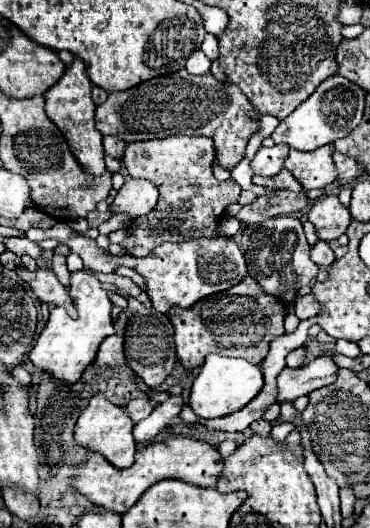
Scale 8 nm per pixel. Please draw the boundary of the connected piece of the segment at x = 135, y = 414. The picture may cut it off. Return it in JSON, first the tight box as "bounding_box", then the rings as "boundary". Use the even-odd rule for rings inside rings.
{"bounding_box":[125,399,153,423],"boundary":[[[133,399],[125,405],[125,413],[131,417],[133,423],[139,423],[141,419],[149,417],[153,411],[153,405],[149,399]]]}

